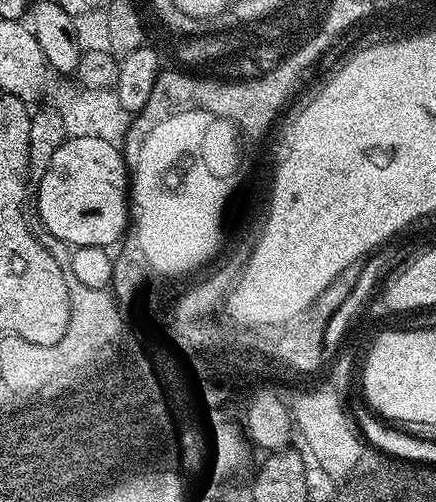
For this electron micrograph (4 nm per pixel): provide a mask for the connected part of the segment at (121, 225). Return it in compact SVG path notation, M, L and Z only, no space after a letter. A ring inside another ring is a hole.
M99 137L66 138L43 174L35 204L43 226L73 248L116 245L126 232L130 209L130 177L122 149Z

